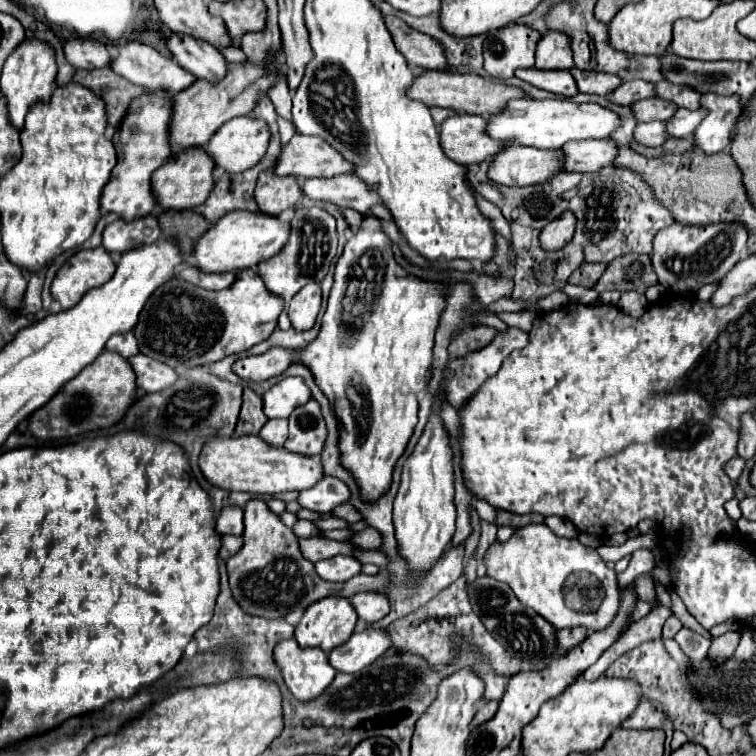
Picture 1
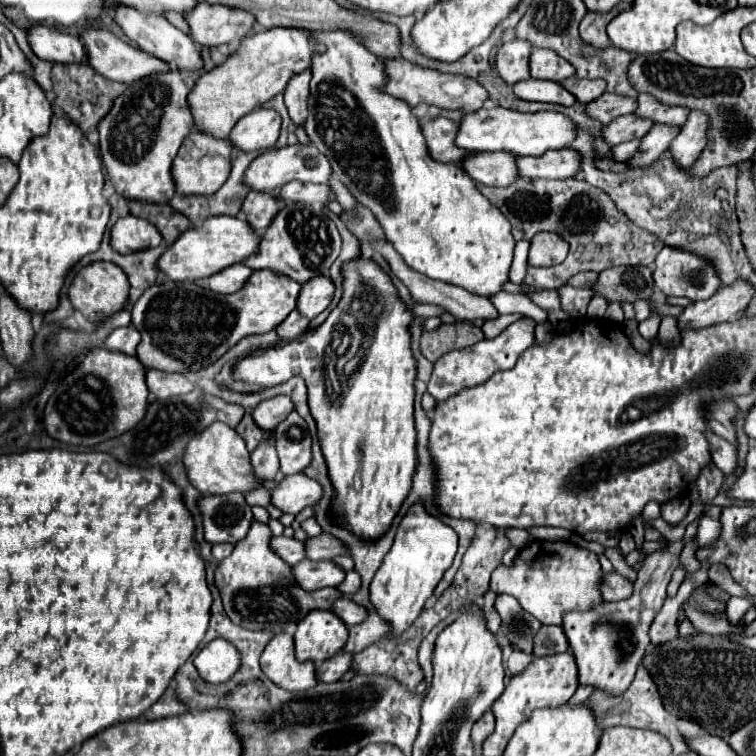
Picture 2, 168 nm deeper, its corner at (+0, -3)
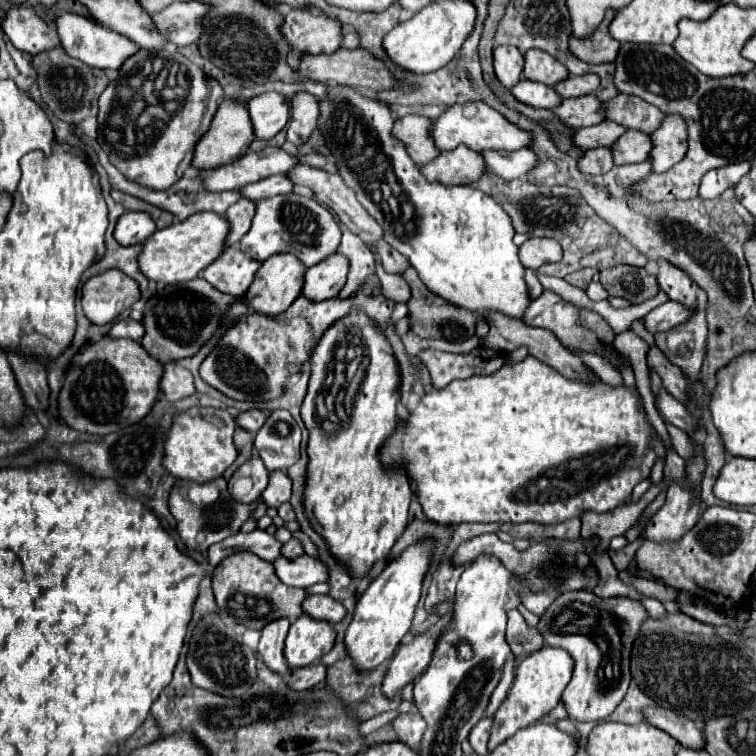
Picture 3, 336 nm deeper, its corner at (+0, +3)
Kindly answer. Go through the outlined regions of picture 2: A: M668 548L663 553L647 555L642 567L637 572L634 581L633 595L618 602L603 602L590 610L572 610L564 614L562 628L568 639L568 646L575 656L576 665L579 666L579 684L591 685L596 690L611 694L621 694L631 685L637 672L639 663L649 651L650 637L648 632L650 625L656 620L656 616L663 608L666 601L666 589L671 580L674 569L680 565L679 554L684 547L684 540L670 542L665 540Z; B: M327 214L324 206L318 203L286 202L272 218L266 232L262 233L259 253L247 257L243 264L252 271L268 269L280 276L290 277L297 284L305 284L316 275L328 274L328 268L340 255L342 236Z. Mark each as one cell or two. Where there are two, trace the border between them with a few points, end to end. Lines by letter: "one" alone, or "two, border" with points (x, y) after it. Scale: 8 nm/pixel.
A: one
B: one

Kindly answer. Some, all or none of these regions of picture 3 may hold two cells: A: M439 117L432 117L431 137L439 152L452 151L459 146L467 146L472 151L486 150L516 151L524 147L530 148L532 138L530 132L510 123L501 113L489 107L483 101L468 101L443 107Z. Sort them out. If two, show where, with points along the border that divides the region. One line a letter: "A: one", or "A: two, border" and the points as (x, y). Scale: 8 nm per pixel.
A: one

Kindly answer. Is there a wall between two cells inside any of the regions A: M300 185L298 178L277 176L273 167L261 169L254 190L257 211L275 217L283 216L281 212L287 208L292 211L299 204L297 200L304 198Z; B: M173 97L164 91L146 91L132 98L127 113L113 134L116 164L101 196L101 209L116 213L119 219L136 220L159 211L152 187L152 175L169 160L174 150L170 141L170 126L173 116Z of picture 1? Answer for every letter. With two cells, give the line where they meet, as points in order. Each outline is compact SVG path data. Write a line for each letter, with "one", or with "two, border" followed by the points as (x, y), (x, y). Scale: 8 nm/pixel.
A: one
B: one

